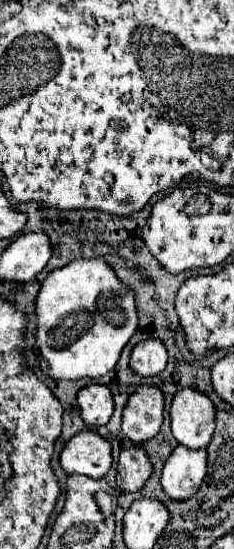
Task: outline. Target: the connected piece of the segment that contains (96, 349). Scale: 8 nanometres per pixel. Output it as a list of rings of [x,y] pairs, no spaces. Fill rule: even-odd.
[[[73,260],[63,268],[53,270],[35,300],[37,314],[37,334],[35,334],[35,352],[43,374],[53,380],[97,380],[115,368],[123,346],[137,330],[137,310],[135,294],[125,284],[119,282],[111,266],[103,260]]]

